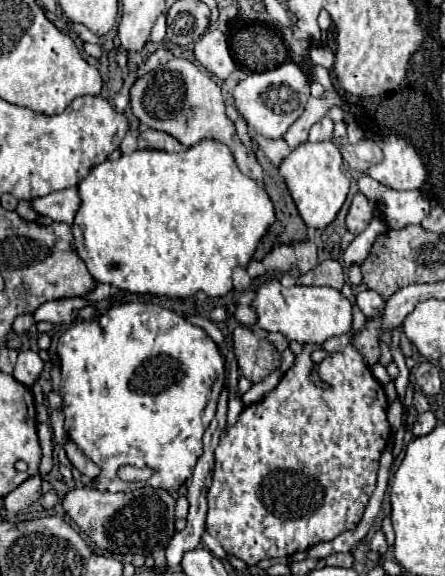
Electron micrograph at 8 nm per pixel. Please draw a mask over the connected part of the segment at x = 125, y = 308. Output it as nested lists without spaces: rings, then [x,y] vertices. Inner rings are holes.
[[[124,303],[124,305],[114,305],[110,307],[98,321],[80,321],[76,325],[71,325],[68,331],[64,331],[58,339],[58,357],[60,357],[60,371],[62,371],[62,413],[66,417],[66,431],[68,437],[76,443],[76,447],[100,467],[100,477],[94,481],[96,489],[100,491],[134,491],[138,487],[160,487],[160,489],[178,489],[184,485],[194,471],[194,465],[200,457],[202,451],[202,435],[212,421],[210,415],[204,415],[204,409],[208,405],[208,393],[218,377],[222,377],[220,371],[224,371],[224,359],[218,351],[218,345],[206,335],[204,329],[190,325],[182,315],[168,311],[164,307],[152,305],[152,303]],[[120,465],[134,465],[134,467],[150,467],[156,473],[148,481],[136,481],[136,483],[126,483],[118,479],[116,471]]]

